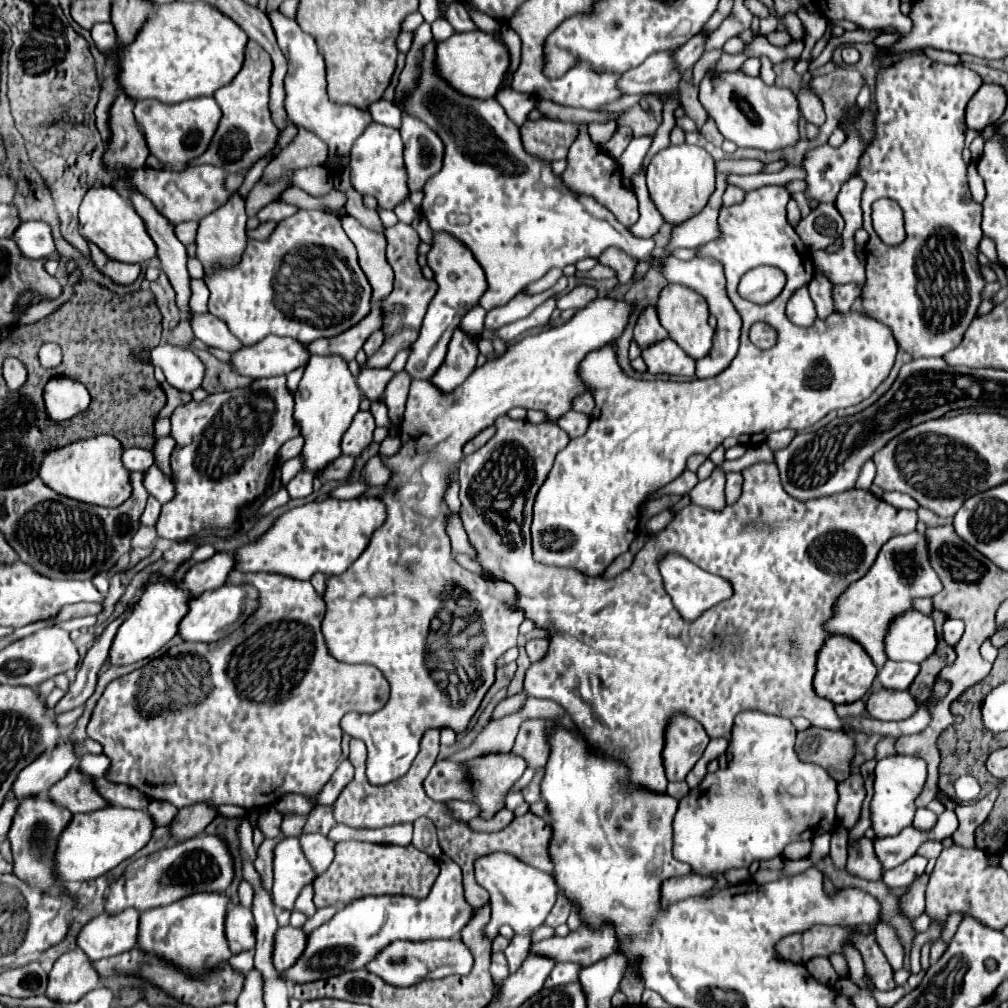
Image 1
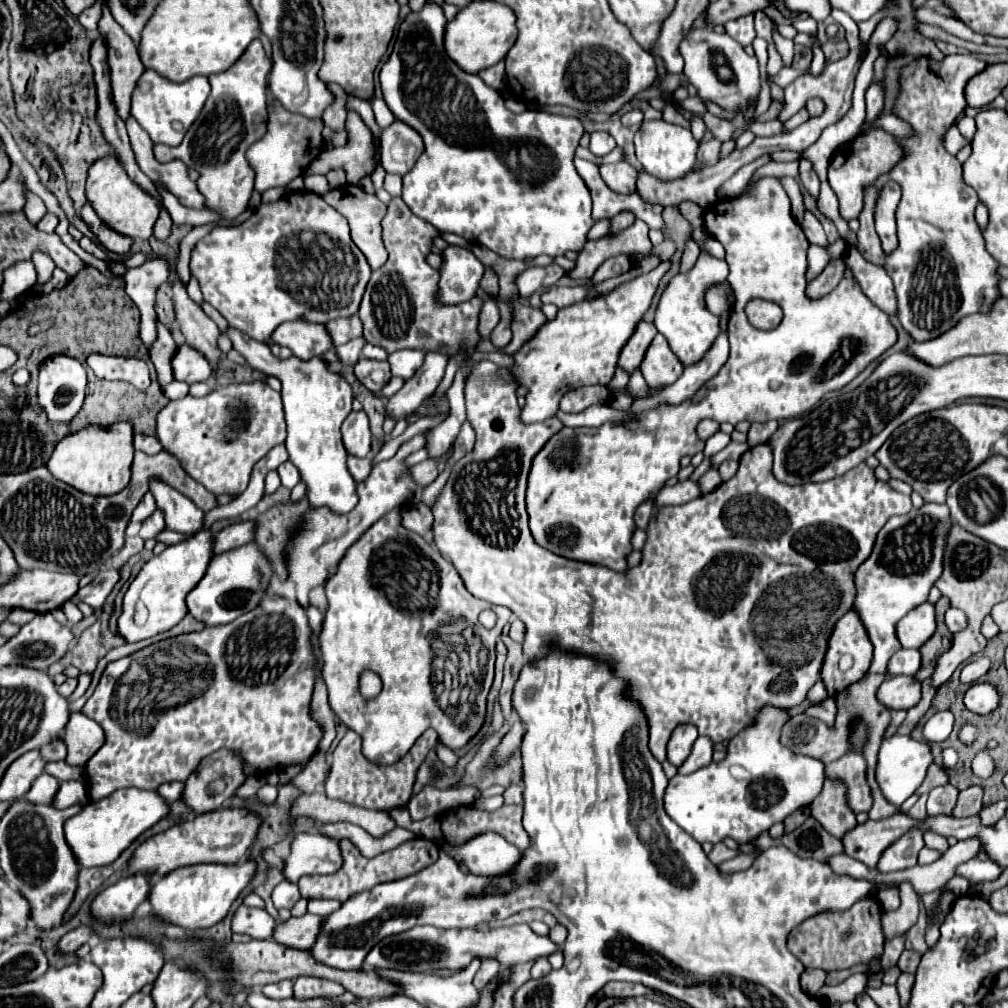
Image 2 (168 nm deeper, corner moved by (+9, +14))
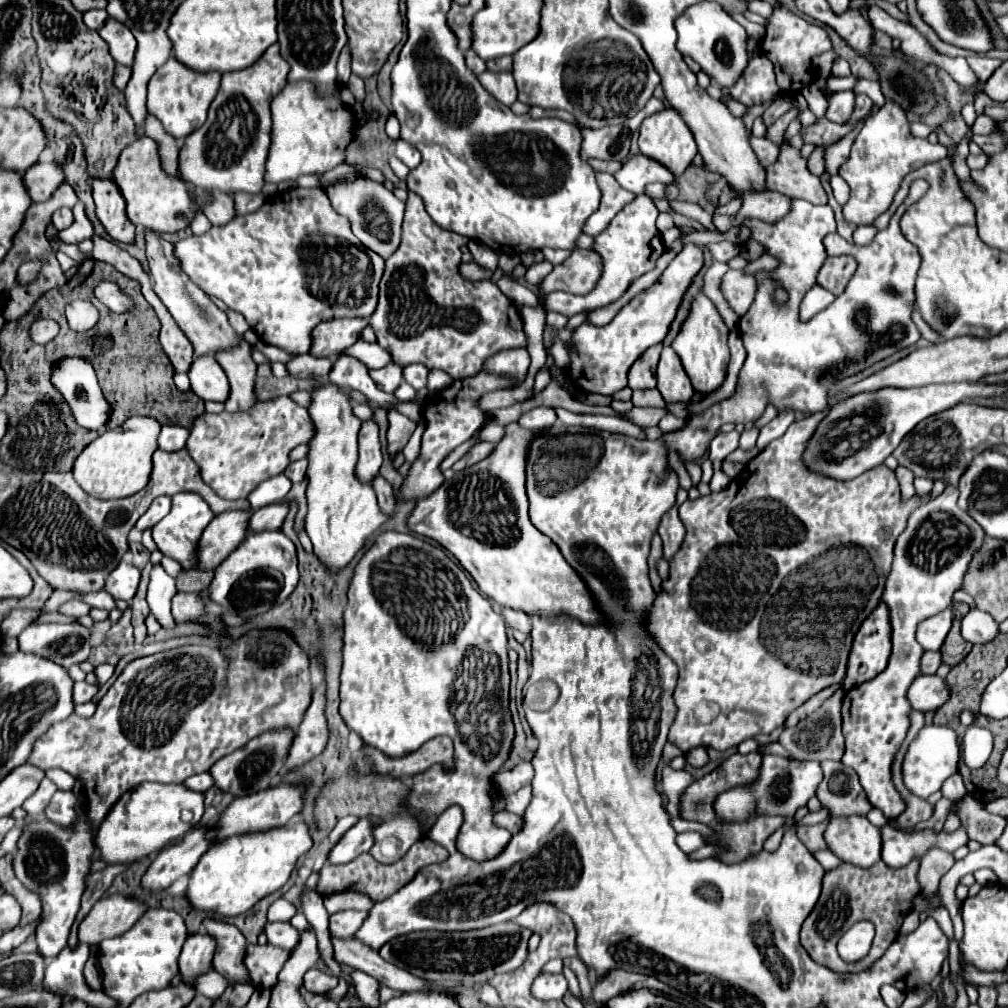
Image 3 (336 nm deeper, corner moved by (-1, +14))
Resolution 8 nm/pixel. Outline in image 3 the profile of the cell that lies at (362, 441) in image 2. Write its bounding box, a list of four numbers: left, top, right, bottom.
[356,420,384,484]

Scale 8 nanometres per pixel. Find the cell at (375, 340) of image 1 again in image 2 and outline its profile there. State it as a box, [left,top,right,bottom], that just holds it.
[336,336,366,366]

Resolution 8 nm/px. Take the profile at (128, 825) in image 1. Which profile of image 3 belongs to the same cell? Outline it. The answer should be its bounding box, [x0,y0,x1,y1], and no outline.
[94,782,204,864]

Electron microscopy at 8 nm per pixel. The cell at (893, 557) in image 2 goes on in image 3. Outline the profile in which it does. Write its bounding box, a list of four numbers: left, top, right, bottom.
[842,486,986,820]

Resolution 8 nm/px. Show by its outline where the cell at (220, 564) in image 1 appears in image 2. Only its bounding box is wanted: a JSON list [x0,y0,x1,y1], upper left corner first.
[212,522,254,554]

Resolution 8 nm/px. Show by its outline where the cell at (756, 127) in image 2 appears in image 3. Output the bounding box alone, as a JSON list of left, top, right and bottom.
[804,120,856,146]

